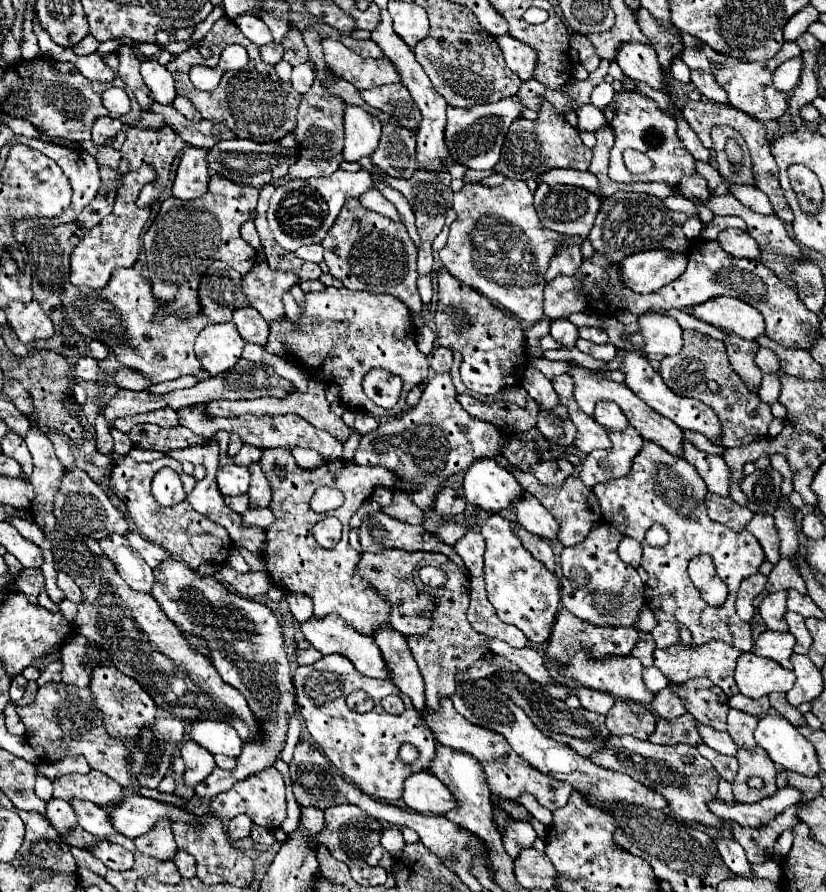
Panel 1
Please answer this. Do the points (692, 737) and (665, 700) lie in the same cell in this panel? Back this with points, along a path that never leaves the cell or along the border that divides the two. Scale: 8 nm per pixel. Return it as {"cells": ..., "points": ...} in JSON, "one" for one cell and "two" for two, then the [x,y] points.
{"cells":"two","points":[[657,718],[664,718],[669,720],[677,719],[680,715],[684,715],[684,713],[687,712]]}

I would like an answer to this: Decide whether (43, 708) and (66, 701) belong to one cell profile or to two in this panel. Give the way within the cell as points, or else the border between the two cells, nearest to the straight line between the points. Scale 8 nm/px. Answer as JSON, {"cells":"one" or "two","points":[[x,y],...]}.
{"cells":"one","points":[[55,704]]}

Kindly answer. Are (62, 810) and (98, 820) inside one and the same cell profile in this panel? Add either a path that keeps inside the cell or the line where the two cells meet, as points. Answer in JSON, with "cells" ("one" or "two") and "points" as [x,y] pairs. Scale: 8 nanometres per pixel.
{"cells":"two","points":[[71,802],[72,807],[74,807],[74,811],[76,811],[76,815],[79,819],[79,826]]}

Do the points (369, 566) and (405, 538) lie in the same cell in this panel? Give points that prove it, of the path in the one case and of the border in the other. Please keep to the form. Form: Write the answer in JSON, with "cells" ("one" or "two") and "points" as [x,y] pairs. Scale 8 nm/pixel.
{"cells":"two","points":[[361,552],[381,553],[392,549],[401,549],[409,552],[442,552],[443,554],[446,554],[448,556],[449,562]]}

